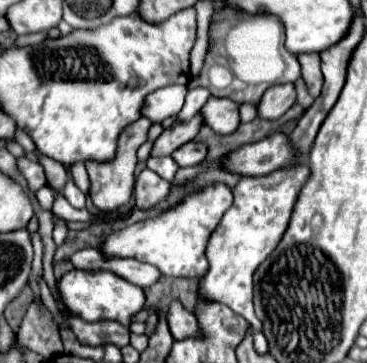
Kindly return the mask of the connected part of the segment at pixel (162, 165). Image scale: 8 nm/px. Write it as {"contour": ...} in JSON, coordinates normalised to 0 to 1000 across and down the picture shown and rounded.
{"contour":[[[441,430],[441,435],[403,435],[403,463],[420,468],[431,485],[441,485],[447,496],[469,501],[474,479],[485,474],[485,452],[463,435],[463,430]]]}

